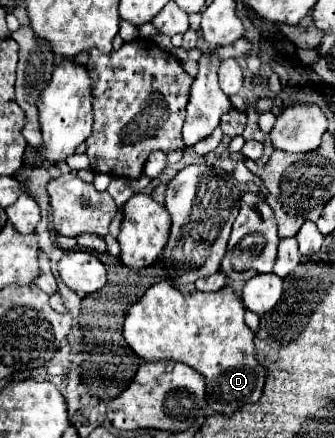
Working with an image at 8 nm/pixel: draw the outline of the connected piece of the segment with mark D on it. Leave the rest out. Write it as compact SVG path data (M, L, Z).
M167 280L153 284L127 312L123 324L125 342L143 360L179 360L203 372L209 406L219 414L231 414L245 404L255 404L267 380L267 368L255 354L255 332L245 324L243 300L233 288L219 292L181 292Z

